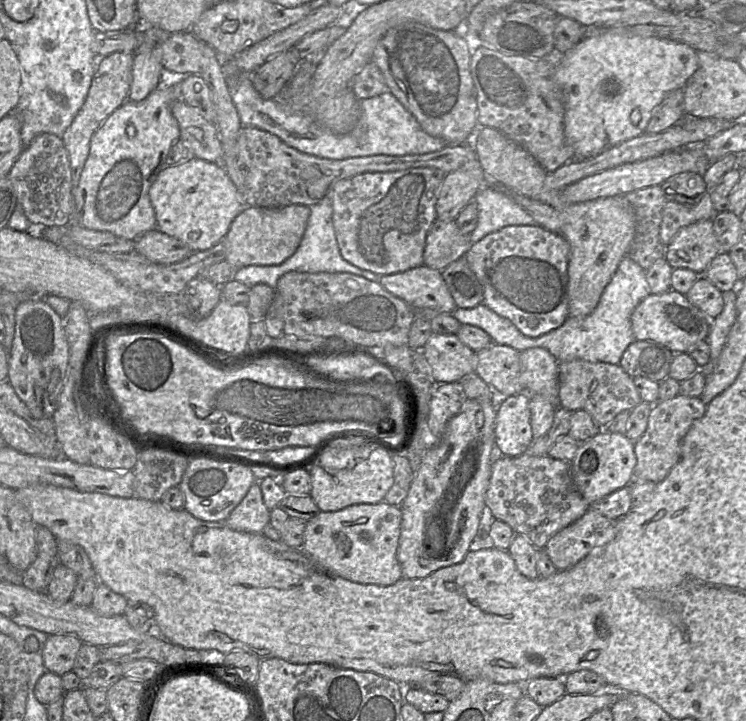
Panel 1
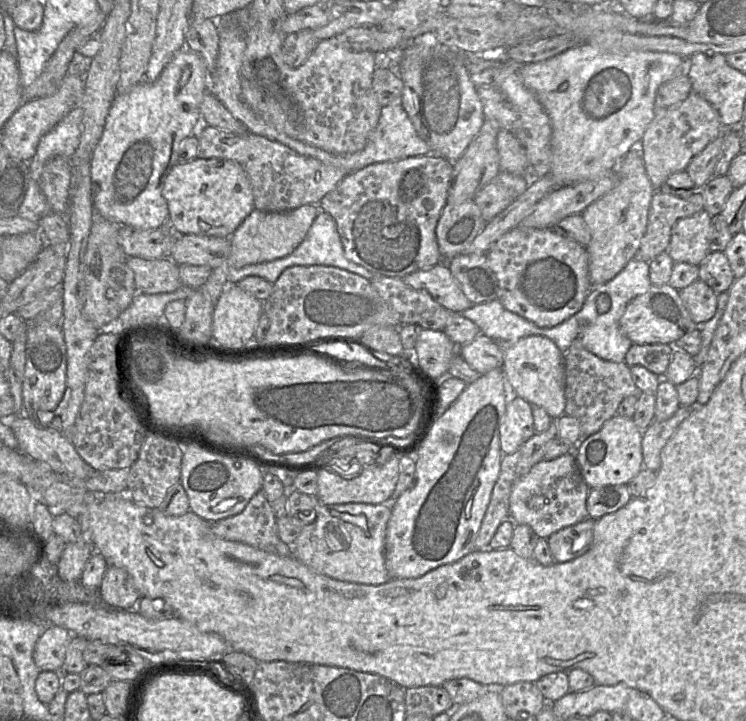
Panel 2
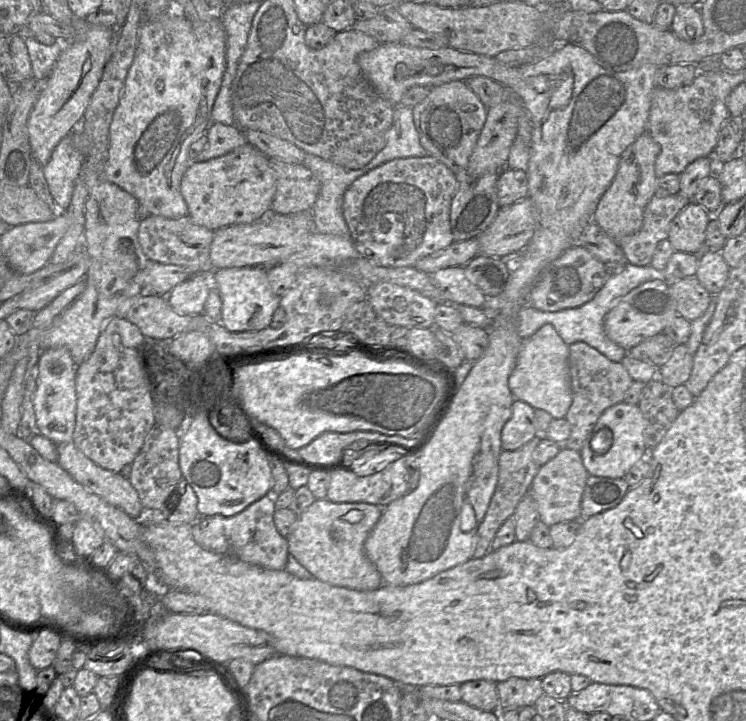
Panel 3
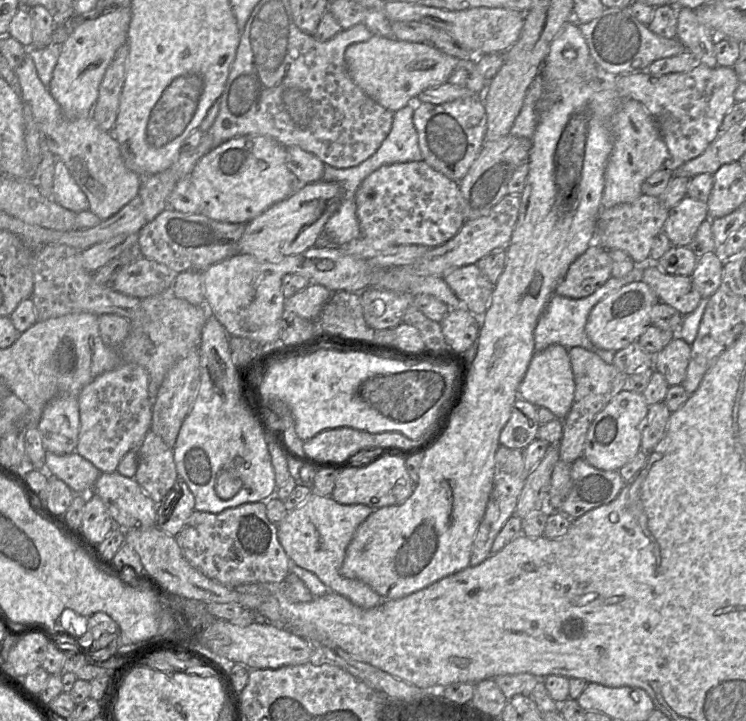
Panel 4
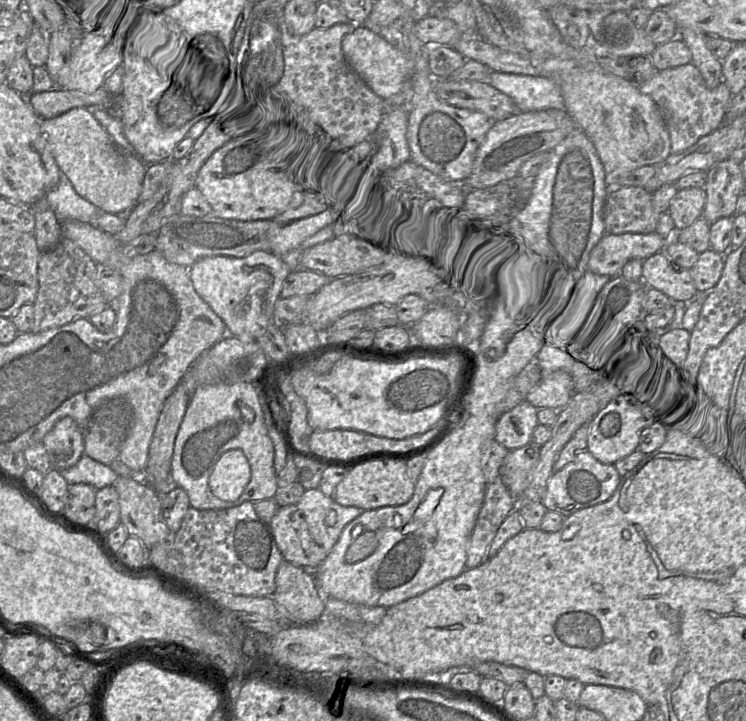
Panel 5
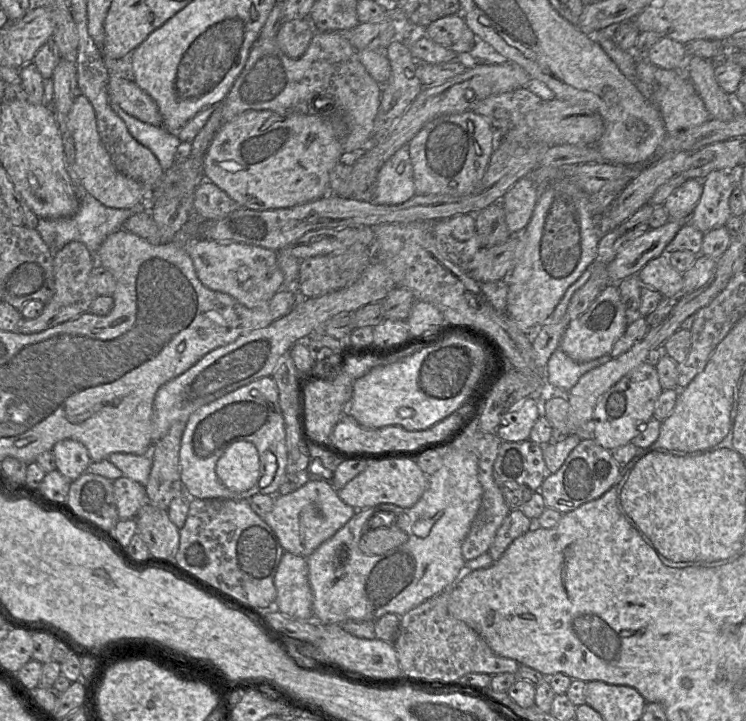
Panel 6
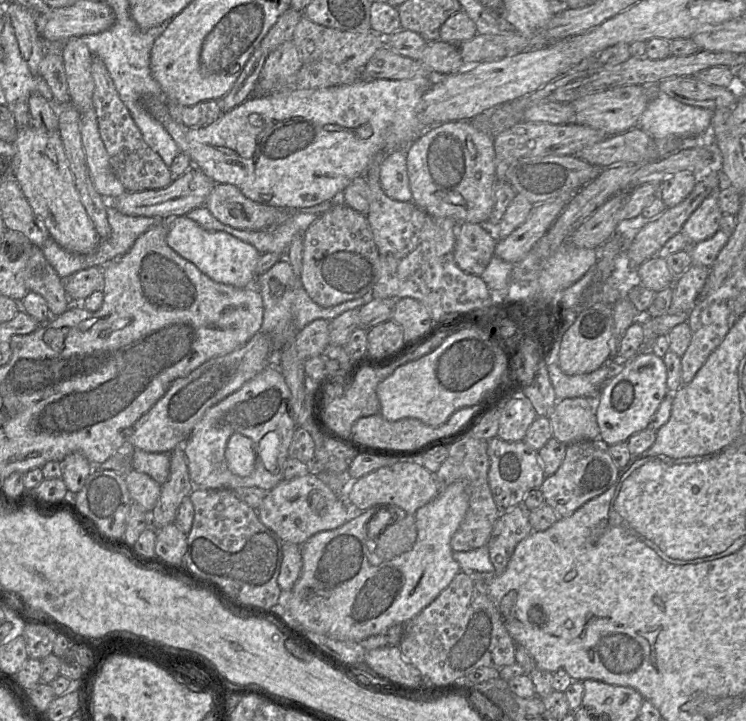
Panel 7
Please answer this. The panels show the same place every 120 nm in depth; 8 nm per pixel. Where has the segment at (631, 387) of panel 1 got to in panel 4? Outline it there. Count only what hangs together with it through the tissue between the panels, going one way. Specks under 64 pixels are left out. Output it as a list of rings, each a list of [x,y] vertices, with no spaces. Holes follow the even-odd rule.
[[[582,347],[568,349],[575,382],[575,395],[571,409],[563,419],[563,435],[559,441],[559,460],[572,464],[583,457],[588,429],[597,413],[626,387],[628,375],[614,364],[607,364],[599,355]]]

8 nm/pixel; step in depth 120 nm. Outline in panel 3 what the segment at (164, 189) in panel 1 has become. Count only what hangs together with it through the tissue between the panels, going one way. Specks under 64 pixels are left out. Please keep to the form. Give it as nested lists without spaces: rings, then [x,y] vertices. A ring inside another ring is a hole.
[[[249,143],[207,161],[192,161],[180,187],[191,220],[212,231],[250,224],[268,212],[276,193],[276,175],[269,158]]]

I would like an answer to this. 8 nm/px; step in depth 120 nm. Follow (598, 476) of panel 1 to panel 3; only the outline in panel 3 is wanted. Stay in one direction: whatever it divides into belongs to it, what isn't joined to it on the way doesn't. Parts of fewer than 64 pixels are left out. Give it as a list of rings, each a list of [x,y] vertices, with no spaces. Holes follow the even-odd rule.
[[[625,401],[607,408],[599,417],[580,451],[583,465],[589,475],[606,478],[624,478],[640,459],[648,457],[644,441],[645,415],[638,405]]]

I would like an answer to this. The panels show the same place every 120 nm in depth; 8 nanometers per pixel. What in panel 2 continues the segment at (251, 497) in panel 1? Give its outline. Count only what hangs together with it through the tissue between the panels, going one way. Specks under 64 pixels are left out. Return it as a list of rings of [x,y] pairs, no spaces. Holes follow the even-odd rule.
[[[261,489],[239,514],[211,523],[211,531],[221,539],[276,553],[280,540],[276,520],[272,506]]]

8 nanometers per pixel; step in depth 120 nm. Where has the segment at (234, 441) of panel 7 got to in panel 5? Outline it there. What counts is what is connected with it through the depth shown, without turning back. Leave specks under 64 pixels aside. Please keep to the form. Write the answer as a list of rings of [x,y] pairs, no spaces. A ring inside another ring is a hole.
[[[232,449],[223,453],[214,465],[209,487],[217,498],[231,502],[245,492],[250,477],[250,465],[245,454]]]

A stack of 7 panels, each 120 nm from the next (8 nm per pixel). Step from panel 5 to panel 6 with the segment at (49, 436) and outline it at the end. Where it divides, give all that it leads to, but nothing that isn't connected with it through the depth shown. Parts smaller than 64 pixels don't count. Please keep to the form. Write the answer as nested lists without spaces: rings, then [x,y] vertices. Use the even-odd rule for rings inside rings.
[[[71,439],[57,442],[51,452],[55,458],[56,470],[69,482],[84,474],[92,462],[86,447]]]

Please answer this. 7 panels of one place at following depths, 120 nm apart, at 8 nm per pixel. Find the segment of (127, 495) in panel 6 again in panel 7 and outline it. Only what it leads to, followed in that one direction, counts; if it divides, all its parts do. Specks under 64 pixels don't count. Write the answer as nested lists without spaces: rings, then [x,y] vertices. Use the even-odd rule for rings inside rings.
[[[129,470],[124,474],[132,503],[140,505],[146,512],[154,509],[161,491],[161,484],[147,474]]]

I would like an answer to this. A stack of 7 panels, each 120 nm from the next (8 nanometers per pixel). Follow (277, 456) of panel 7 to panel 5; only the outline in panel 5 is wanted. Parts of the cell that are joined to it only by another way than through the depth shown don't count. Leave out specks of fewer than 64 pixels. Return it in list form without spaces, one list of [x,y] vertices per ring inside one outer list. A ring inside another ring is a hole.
[[[255,379],[253,382],[210,383],[200,385],[195,389],[176,435],[171,461],[172,481],[185,490],[189,497],[190,507],[197,510],[221,510],[239,506],[245,501],[255,503],[275,497],[279,487],[274,469],[274,445],[268,433],[269,422],[279,434],[267,380]],[[232,449],[239,449],[245,454],[250,465],[251,477],[245,492],[237,500],[229,502],[217,498],[212,493],[209,487],[209,478],[221,455]]]

